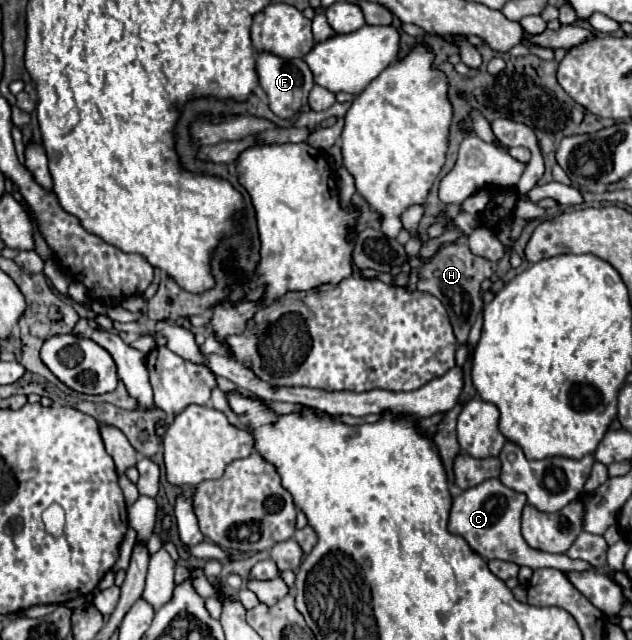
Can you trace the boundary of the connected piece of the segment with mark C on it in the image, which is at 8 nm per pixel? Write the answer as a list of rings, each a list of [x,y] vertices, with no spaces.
[[[498,478],[484,480],[482,484],[464,490],[454,498],[450,510],[448,528],[452,534],[462,536],[472,552],[480,554],[484,560],[508,560],[518,566],[528,566],[532,570],[538,568],[556,568],[556,570],[590,570],[588,564],[580,560],[570,560],[566,554],[548,554],[530,548],[520,534],[520,516],[526,504],[526,496],[522,492],[514,492],[506,488]]]

